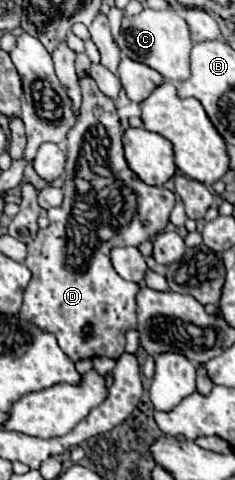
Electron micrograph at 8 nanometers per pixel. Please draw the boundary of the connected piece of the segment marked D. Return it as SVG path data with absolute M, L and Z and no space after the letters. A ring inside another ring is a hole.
M92 77L80 79L82 89L82 107L80 117L76 125L68 133L68 159L66 153L56 143L42 143L36 157L34 157L34 169L44 181L58 179L64 173L64 163L68 169L66 183L64 183L64 203L60 207L48 209L50 227L40 229L38 237L28 245L28 257L24 265L32 271L32 279L24 291L24 303L20 309L20 317L38 325L44 331L50 331L56 335L60 349L72 359L92 359L96 355L106 355L110 359L118 359L124 353L126 337L124 333L130 327L136 327L136 293L138 283L130 283L122 279L112 263L110 263L110 251L114 247L138 247L140 243L148 241L150 237L164 231L168 225L170 211L174 207L174 193L166 187L150 187L144 181L138 183L138 177L134 171L130 171L124 149L122 149L122 127L118 121L118 113L114 107L114 101L106 97L96 81ZM92 323L94 327L94 339L84 341L82 327Z

